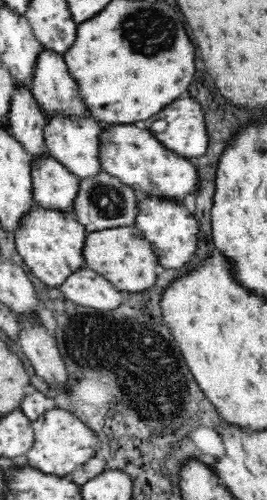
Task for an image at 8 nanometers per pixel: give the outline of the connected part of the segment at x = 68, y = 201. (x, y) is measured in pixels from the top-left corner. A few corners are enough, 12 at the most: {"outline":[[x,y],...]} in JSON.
{"outline":[[47,151],[31,154],[33,200],[73,209],[79,177]]}

